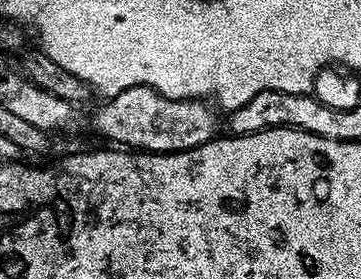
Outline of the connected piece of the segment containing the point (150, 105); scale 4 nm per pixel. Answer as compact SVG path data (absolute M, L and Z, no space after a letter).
M139 85L101 102L92 117L93 131L98 136L105 137L108 140L105 142L116 147L125 147L130 151L181 153L205 145L218 133L217 110L204 99L198 101L170 99L150 87Z

